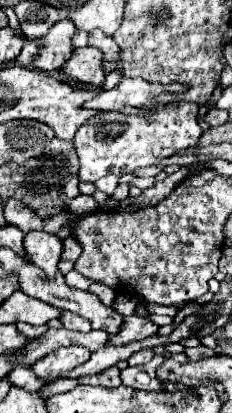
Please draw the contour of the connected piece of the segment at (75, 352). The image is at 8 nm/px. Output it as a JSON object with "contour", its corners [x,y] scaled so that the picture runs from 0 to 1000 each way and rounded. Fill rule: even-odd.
{"contour":[[[310,833],[310,838],[284,838],[284,843],[250,843],[241,852],[190,862],[181,872],[164,872],[138,896],[190,915],[190,920],[233,920],[250,915],[259,906],[276,901],[302,901],[319,896],[328,886],[362,881],[388,862],[388,847],[362,843],[362,838],[336,838],[336,833]]]}

